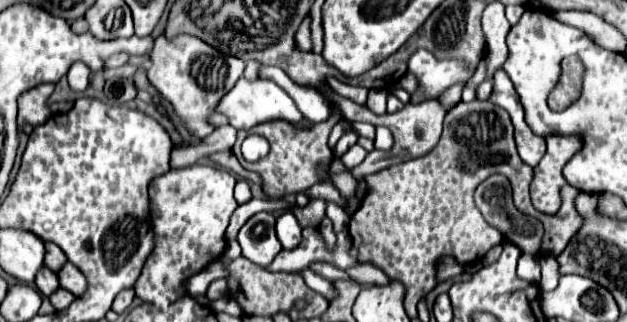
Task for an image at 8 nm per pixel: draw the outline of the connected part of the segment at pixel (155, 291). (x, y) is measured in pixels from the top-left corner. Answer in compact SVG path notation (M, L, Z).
M194 163L182 169L170 169L150 183L150 213L156 237L156 249L146 259L142 275L134 291L136 297L152 305L168 305L186 295L184 281L202 271L210 257L218 257L226 249L224 231L230 215L238 207L234 199L236 177L218 167Z

